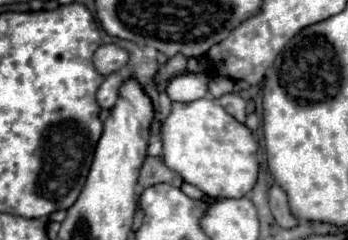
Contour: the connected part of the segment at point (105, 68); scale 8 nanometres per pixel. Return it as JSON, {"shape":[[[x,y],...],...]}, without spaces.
{"shape":[[[101,45],[95,53],[93,53],[93,65],[101,75],[111,75],[115,71],[121,71],[127,63],[127,53],[117,47],[117,45]]]}

